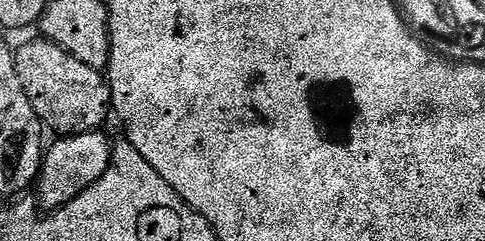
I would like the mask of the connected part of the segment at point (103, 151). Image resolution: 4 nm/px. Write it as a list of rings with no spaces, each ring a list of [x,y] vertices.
[[[98,130],[63,136],[54,139],[54,144],[44,149],[41,170],[35,181],[35,196],[46,213],[67,206],[67,202],[79,198],[87,186],[99,182],[99,178],[107,174],[107,166],[113,157],[113,144],[103,133]]]

